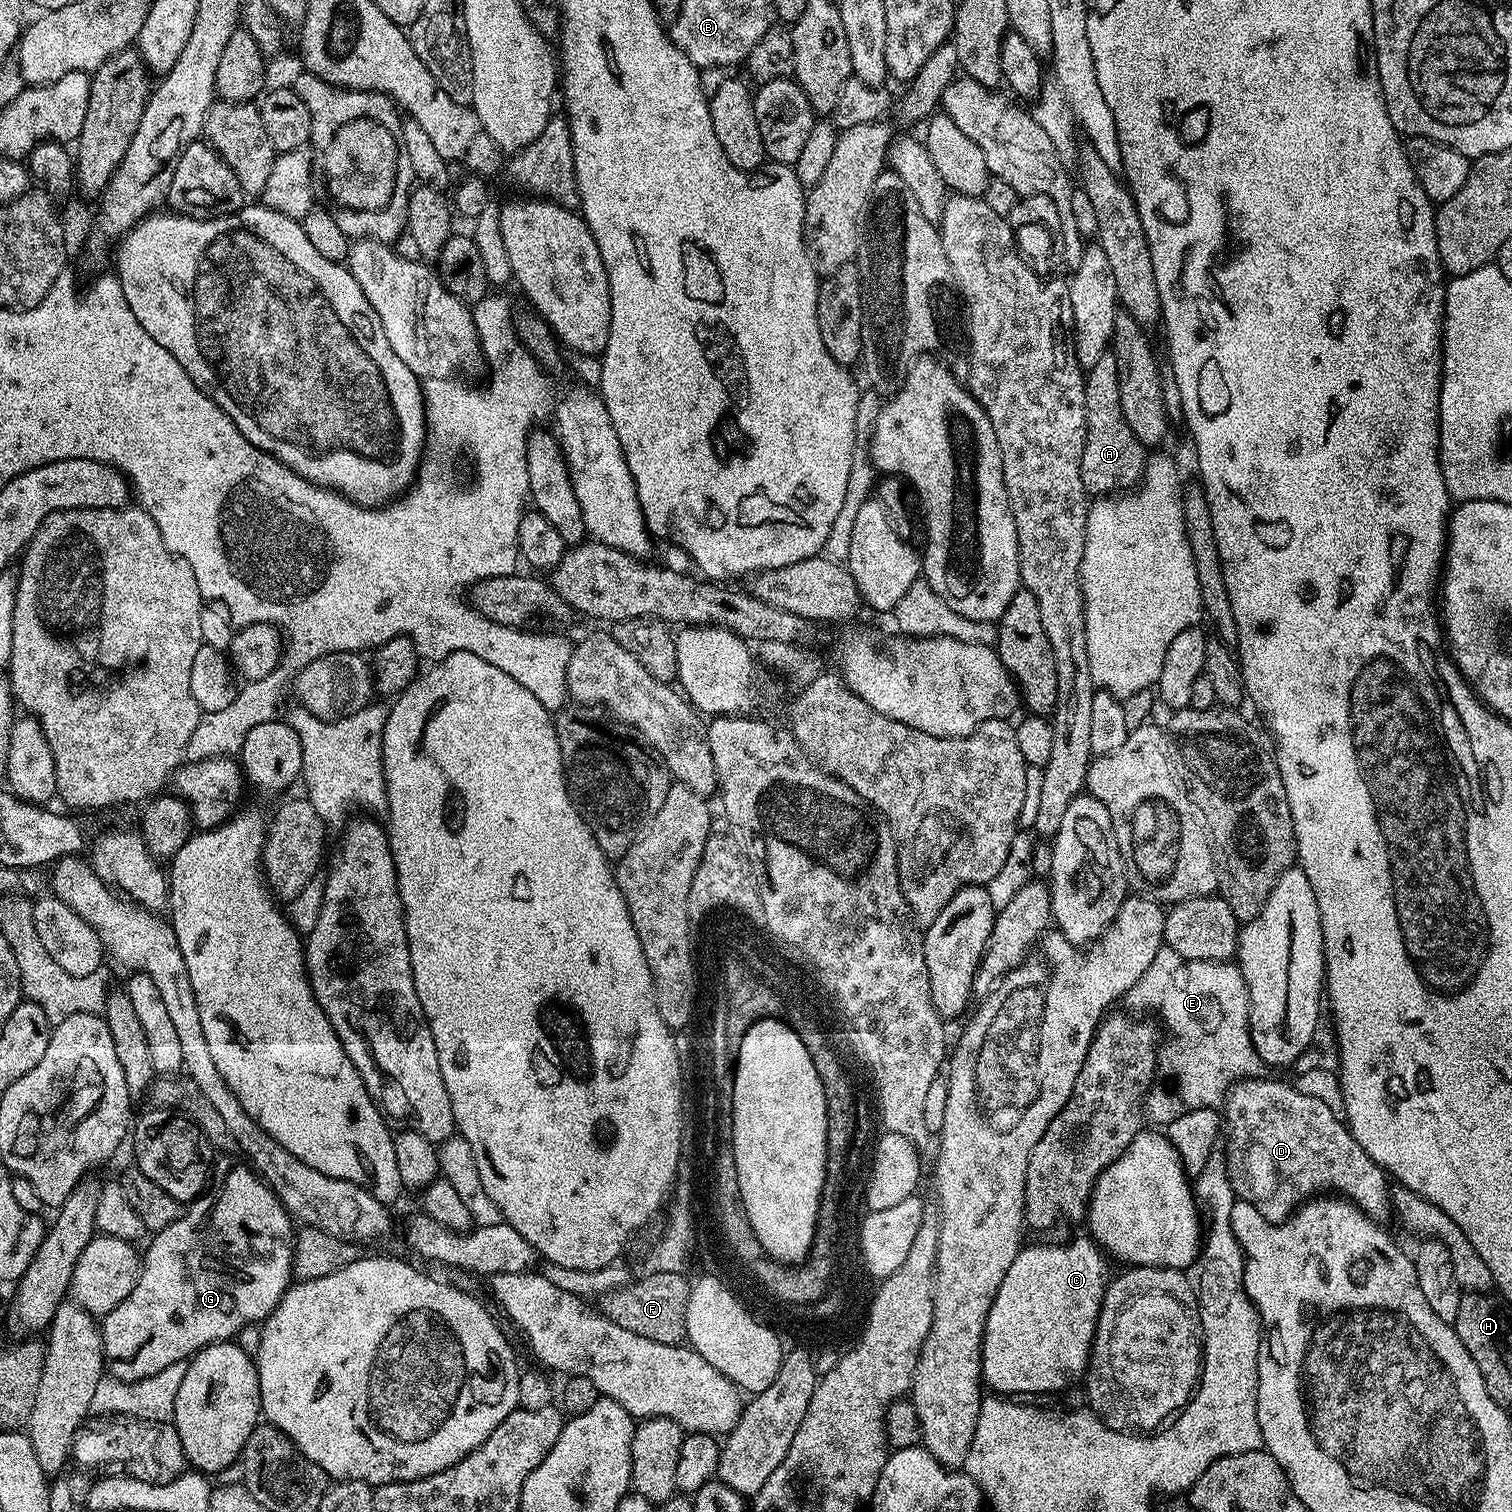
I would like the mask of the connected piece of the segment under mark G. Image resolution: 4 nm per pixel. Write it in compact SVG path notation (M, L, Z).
M239 1163L230 1165L217 1178L216 1185L214 1185L214 1180L211 1187L207 1189L206 1194L191 1201L180 1219L174 1221L170 1226L166 1226L162 1231L155 1233L151 1237L152 1241L150 1241L151 1239L147 1241L147 1244L149 1243L148 1249L143 1249L140 1277L134 1286L134 1290L130 1290L128 1297L118 1306L114 1306L114 1310L110 1310L110 1314L103 1317L102 1320L104 1362L107 1375L118 1378L119 1380L141 1380L147 1376L158 1374L158 1370L166 1370L166 1366L174 1366L174 1362L188 1360L193 1354L204 1349L207 1344L219 1344L221 1342L231 1341L239 1335L245 1324L259 1325L263 1322L275 1310L281 1295L287 1292L293 1283L292 1246L294 1243L294 1221L282 1206L280 1199L264 1183L263 1179L247 1163Z

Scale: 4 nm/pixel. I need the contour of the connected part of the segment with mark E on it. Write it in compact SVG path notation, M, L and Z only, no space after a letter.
M1165 946L1154 954L1154 962L1150 962L1146 974L1142 974L1142 978L1138 978L1138 982L1128 991L1127 1003L1157 1012L1163 1031L1172 1035L1169 1040L1167 1037L1163 1041L1159 1049L1156 1081L1148 1089L1142 1105L1149 1121L1157 1120L1160 1126L1167 1126L1188 1111L1203 1107L1219 1109L1227 1101L1228 1091L1234 1084L1259 1077L1263 1073L1260 1071L1265 1071L1266 1065L1248 1032L1248 987L1244 972L1234 965L1222 960L1187 960L1173 948Z

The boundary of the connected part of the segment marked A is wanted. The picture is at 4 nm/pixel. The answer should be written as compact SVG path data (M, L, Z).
M1105 354L1102 358L1098 358L1098 362L1094 362L1094 366L1086 374L1084 393L1086 394L1086 438L1082 450L1084 491L1089 497L1103 498L1135 489L1144 476L1146 449L1142 442L1138 442L1138 438L1134 438L1134 430L1130 430L1126 414L1122 414L1122 394L1118 394L1118 366L1115 355Z

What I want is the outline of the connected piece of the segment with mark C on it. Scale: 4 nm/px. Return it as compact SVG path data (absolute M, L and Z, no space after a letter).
M1091 1238L1072 1240L1069 1244L1021 1247L1014 1262L1010 1262L1010 1270L1006 1270L998 1286L998 1294L992 1299L984 1327L984 1344L980 1347L983 1383L987 1387L989 1384L993 1393L1060 1392L1087 1373L1098 1314L1110 1279L1108 1262L1110 1263L1109 1257Z

